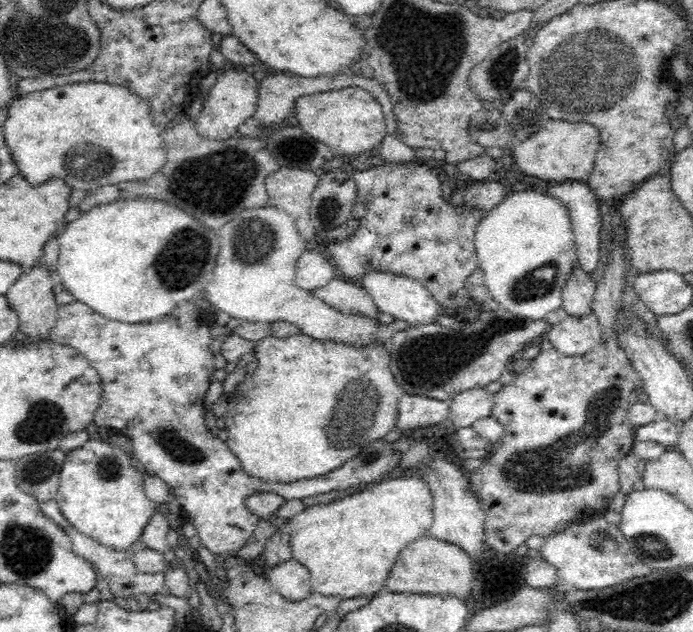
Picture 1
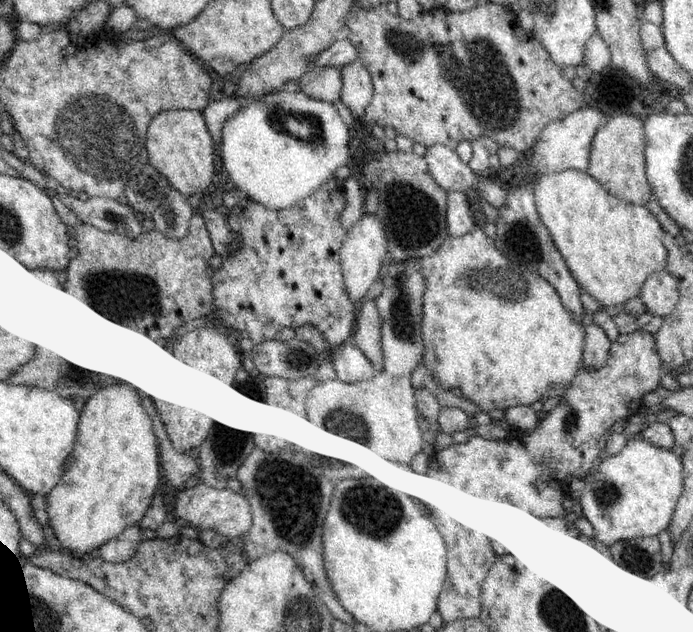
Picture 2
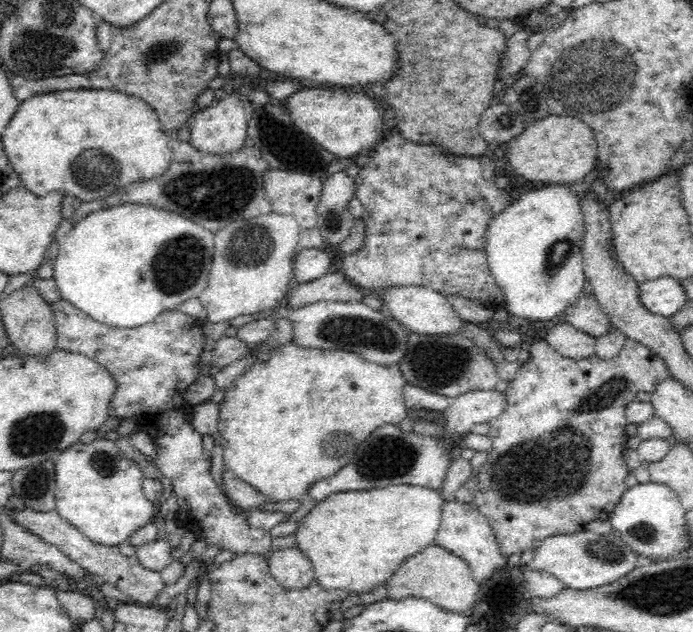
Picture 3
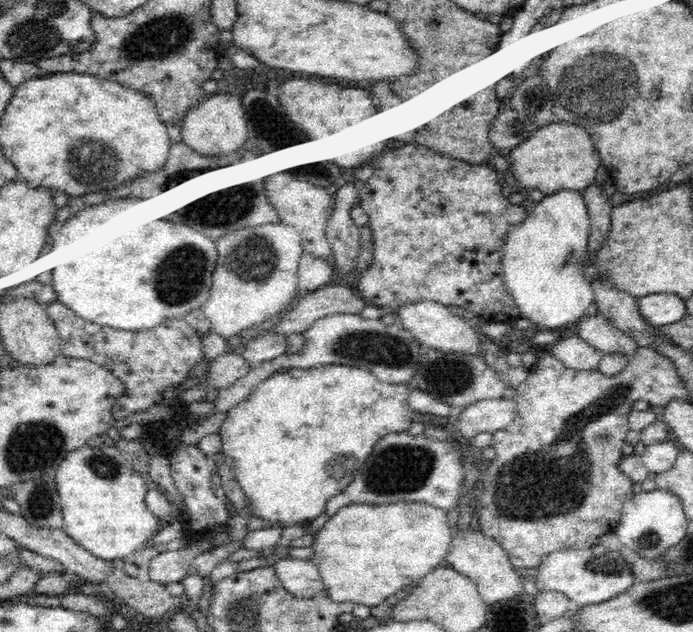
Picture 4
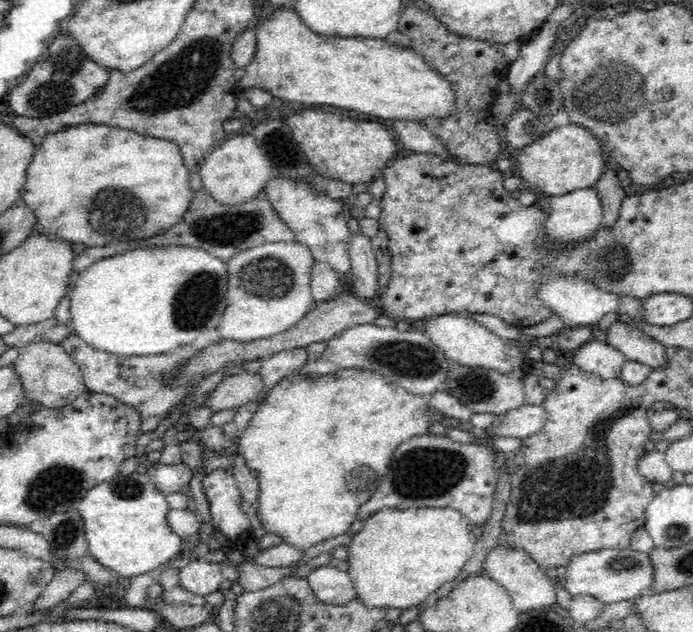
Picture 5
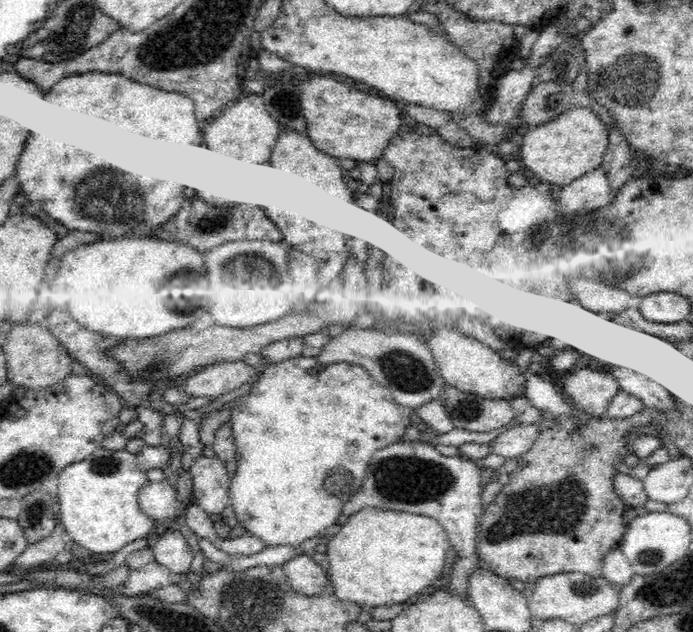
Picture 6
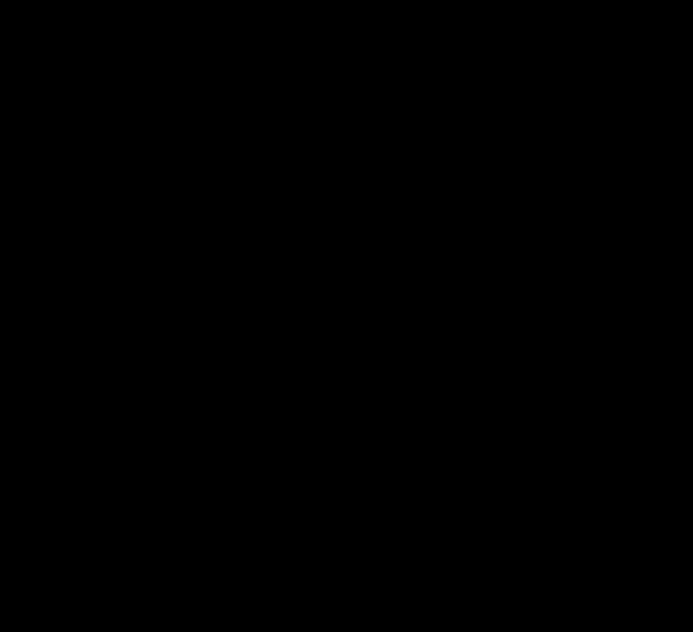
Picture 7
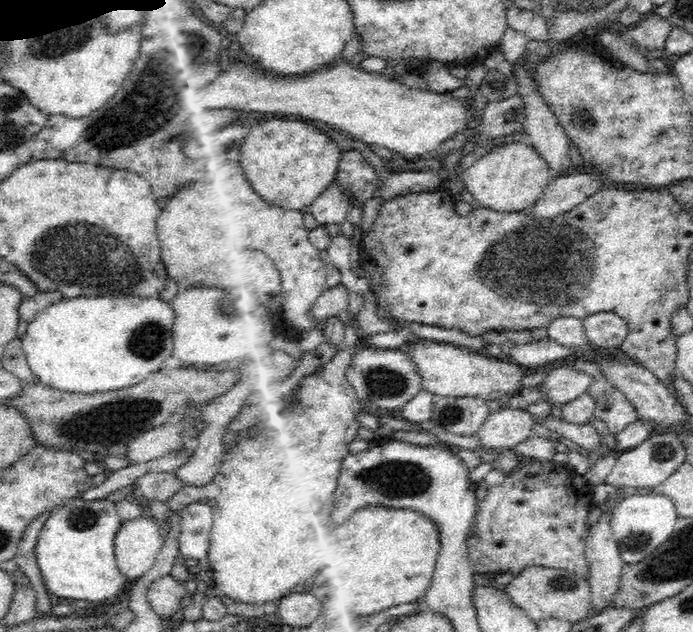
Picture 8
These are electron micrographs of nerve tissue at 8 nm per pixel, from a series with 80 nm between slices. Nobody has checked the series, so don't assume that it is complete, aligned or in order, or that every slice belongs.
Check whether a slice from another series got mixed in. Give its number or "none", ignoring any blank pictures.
none

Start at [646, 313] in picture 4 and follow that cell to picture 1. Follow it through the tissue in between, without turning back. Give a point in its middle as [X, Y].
[665, 294]

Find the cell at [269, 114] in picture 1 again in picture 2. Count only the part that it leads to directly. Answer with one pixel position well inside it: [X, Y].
[179, 467]

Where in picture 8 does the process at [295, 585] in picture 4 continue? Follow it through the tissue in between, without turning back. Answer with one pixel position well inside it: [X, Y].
[300, 609]

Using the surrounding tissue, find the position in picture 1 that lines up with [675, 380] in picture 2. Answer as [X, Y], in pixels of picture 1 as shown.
[201, 565]

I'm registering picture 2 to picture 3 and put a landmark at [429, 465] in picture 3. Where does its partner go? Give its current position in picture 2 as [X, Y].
[515, 193]

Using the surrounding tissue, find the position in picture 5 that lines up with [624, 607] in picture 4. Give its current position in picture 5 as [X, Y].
[655, 603]

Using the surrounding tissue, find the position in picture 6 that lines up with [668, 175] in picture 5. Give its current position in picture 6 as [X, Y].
[675, 169]

